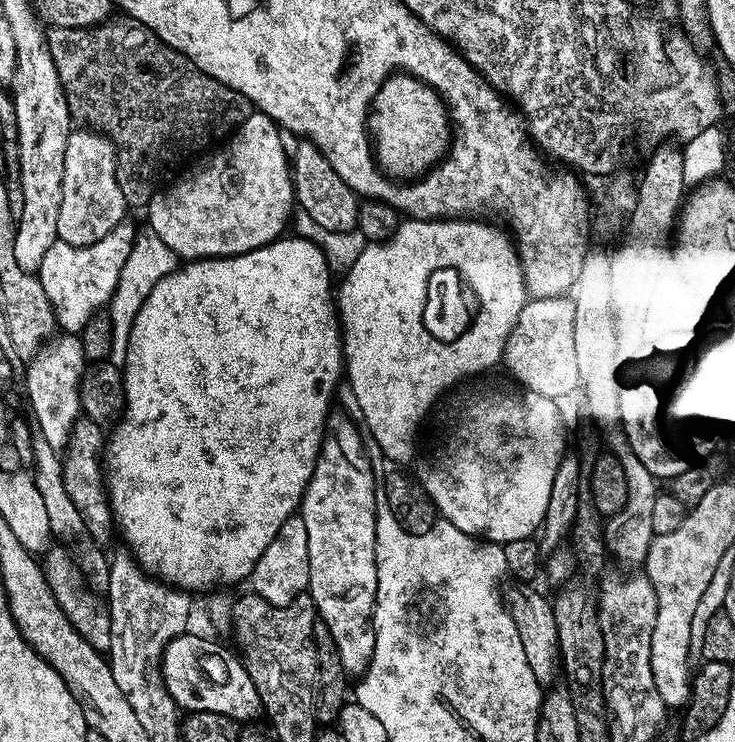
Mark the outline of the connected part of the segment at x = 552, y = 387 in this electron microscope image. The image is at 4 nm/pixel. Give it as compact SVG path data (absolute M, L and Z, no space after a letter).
M567 295L563 296L551 296L545 300L537 300L535 298L529 299L522 306L520 311L520 317L514 322L512 332L506 338L504 343L504 355L502 357L503 367L508 367L508 372L517 380L517 385L523 386L527 391L533 392L534 394L542 394L542 398L550 398L557 402L564 402L564 399L573 391L574 393L580 387L580 379L578 378L578 357L576 357L574 351L574 322L576 321L576 306L575 303Z

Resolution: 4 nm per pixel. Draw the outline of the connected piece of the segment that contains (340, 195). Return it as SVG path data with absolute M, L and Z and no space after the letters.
M304 138L299 141L297 149L290 153L290 171L292 174L292 191L299 211L310 214L318 226L331 232L350 232L357 227L360 207L358 197L334 174L334 166L326 162L326 158L318 146Z

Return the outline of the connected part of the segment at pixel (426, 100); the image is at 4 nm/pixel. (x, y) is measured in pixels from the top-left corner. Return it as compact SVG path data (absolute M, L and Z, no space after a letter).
M387 76L368 110L368 139L381 172L401 182L419 178L444 159L450 147L448 110L440 95L417 76Z

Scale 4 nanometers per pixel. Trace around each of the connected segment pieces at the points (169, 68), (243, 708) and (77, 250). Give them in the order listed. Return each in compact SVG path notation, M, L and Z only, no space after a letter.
M109 18L93 28L49 27L48 50L62 84L68 113L77 125L87 126L111 140L116 148L116 177L124 203L129 209L143 209L161 187L160 179L175 164L195 152L211 149L212 140L220 142L231 136L254 109L238 90L230 90L230 86L210 79L190 58L164 44L142 22L116 19Z
M185 634L171 640L162 661L164 684L176 707L185 713L213 712L237 722L252 720L263 711L263 704L253 679L239 659L227 660L212 640Z
M125 218L118 222L118 226L114 226L114 230L110 230L110 234L106 234L106 238L90 246L66 244L42 258L38 273L42 290L46 290L46 298L50 298L56 323L65 333L80 334L96 312L107 309L118 286L118 274L122 274L122 266L126 266L126 257L129 256L130 246L134 246L137 235L135 222L132 218Z

